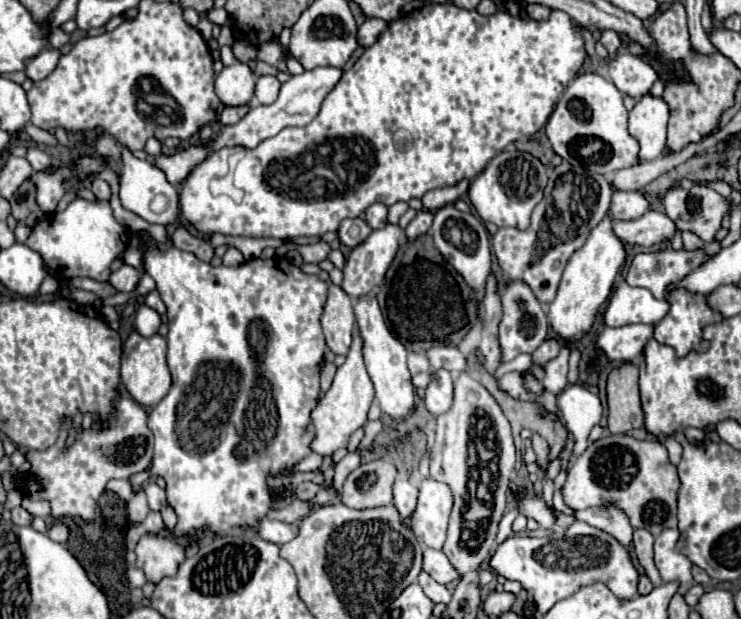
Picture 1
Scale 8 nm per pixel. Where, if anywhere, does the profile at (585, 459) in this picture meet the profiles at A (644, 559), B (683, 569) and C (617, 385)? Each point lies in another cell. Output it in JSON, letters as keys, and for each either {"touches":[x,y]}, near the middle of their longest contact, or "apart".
{"A":{"touches":[647,530]},"B":{"touches":[663,530]},"C":{"touches":[617,433]}}

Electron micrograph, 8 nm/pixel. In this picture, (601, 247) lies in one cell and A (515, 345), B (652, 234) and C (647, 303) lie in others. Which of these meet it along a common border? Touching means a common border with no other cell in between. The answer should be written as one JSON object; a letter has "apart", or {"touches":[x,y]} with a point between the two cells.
{"A":{"touches":[547,320]},"B":{"touches":[615,233]},"C":{"touches":[610,294]}}

